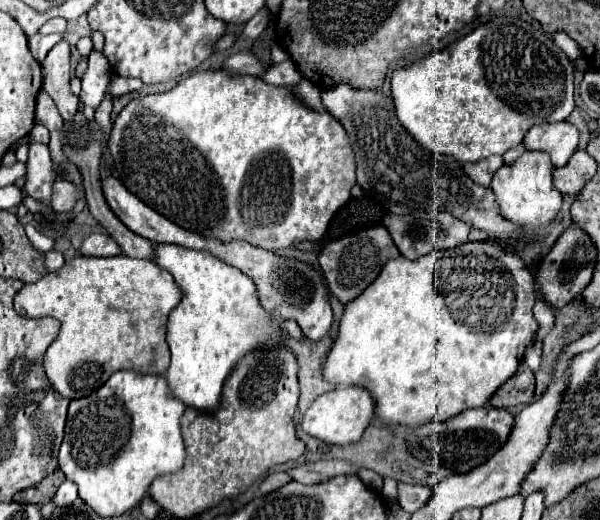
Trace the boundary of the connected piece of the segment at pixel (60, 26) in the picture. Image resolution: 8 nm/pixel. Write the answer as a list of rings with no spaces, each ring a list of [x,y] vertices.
[[[52,18],[40,28],[40,34],[58,34],[64,30],[66,30],[66,20],[64,18]]]

